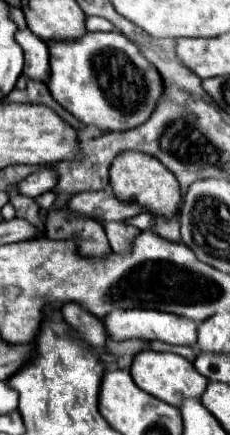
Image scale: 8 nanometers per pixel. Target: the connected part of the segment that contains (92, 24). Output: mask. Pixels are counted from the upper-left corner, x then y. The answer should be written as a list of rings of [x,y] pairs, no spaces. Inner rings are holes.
[[[87,17],[85,27],[87,31],[111,31],[113,29],[113,25],[103,17]]]

